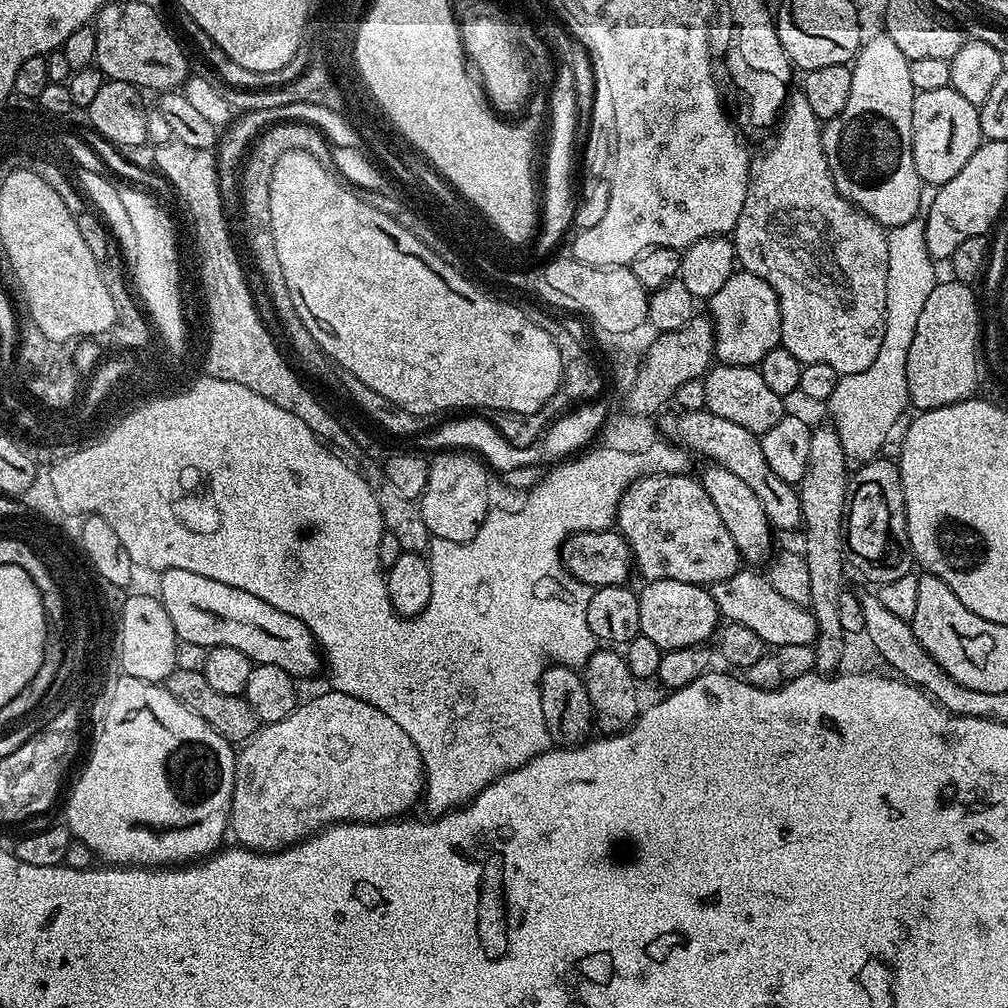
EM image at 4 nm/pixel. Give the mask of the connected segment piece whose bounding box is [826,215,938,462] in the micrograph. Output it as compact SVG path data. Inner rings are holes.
M923 215L915 216L910 222L891 229L888 232L888 281L886 282L886 322L882 334L882 346L878 346L878 358L870 362L866 370L858 374L841 376L838 386L834 386L834 394L826 402L826 408L832 417L838 438L842 442L844 455L852 462L875 460L883 453L886 434L890 434L890 426L905 415L904 407L909 407L908 383L906 382L906 358L910 354L910 345L914 343L914 334L918 330L918 318L926 307L926 298L930 298L930 290L938 283L937 265L926 246L926 226Z

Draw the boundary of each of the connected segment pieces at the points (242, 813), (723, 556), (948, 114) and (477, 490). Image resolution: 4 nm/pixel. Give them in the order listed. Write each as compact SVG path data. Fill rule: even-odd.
M327 690L321 696L316 696L313 700L297 703L294 711L282 722L263 725L236 753L236 781L234 782L234 794L232 795L232 805L230 806L230 818L228 827L231 835L236 835L237 845L251 848L254 852L279 852L281 848L287 848L290 844L299 844L300 841L308 839L309 836L320 831L321 828L328 827L333 822L379 822L381 820L395 820L403 817L412 807L416 800L421 799L424 790L424 767L418 754L418 746L410 742L410 734L398 726L398 722L393 722L391 718L386 718L382 710L370 706L370 702L362 702L350 694L342 694L335 690Z
M653 474L639 482L624 493L620 505L616 507L615 527L632 551L632 562L637 573L649 580L677 580L701 586L711 586L730 578L741 571L742 557L730 538L710 494L706 494L704 485L695 475L662 476Z
M951 88L917 92L914 100L912 149L921 183L939 186L950 181L983 143L979 107Z
M437 452L428 465L426 490L418 501L429 533L448 544L465 544L480 533L490 507L487 500L490 469L470 452Z

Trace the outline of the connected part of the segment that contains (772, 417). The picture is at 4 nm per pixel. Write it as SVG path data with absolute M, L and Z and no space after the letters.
M717 363L703 377L703 381L705 384L704 408L718 414L718 418L730 418L730 422L735 422L737 426L746 426L746 430L762 434L786 415L785 397L774 394L774 390L766 386L759 367L747 368Z

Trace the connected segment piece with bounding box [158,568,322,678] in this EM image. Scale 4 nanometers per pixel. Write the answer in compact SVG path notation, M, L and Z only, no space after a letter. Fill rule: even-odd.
M168 568L165 572L159 573L158 580L158 599L162 602L166 614L170 614L170 622L174 622L177 641L184 643L185 640L188 644L197 644L200 650L234 646L234 650L242 650L242 654L246 654L246 658L250 658L253 665L278 666L293 678L312 676L319 668L321 671L322 653L312 636L312 631L298 618L270 606L270 602L262 602L262 598L246 590L226 586L226 582L218 582L214 578L206 578L190 570Z

